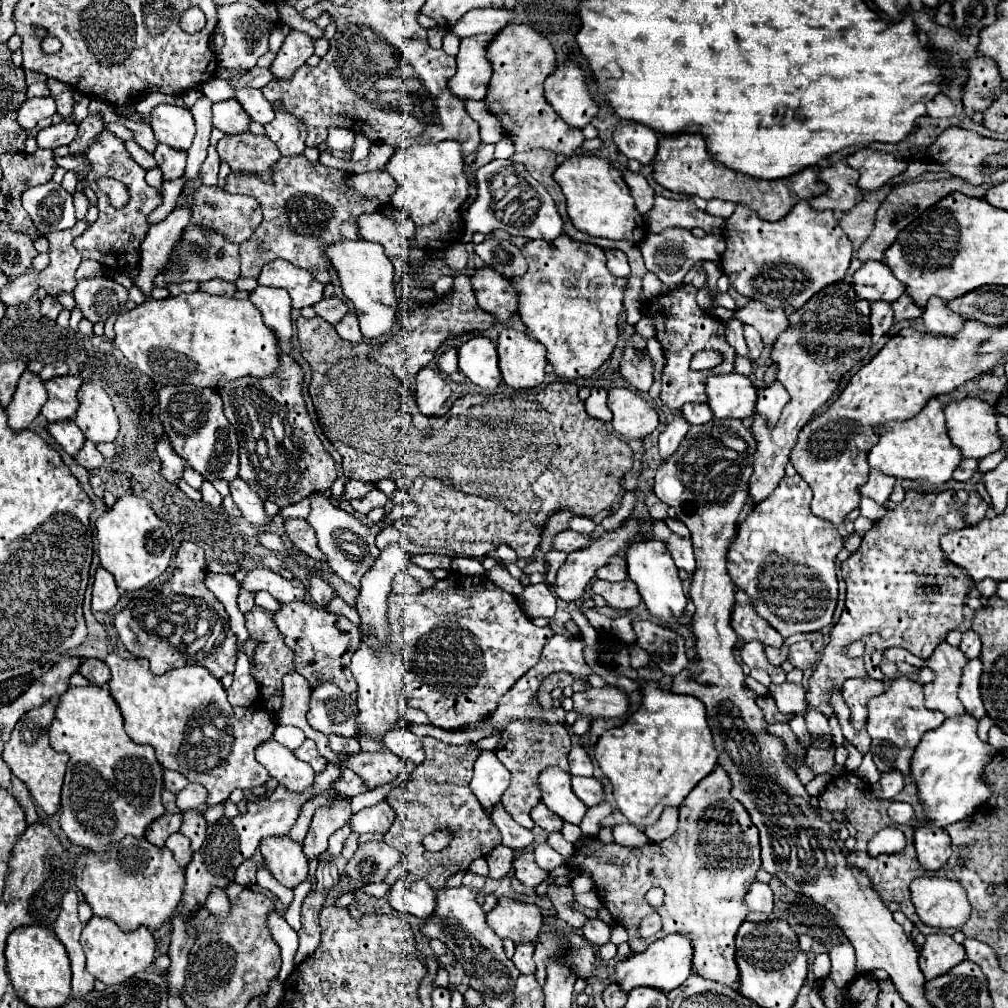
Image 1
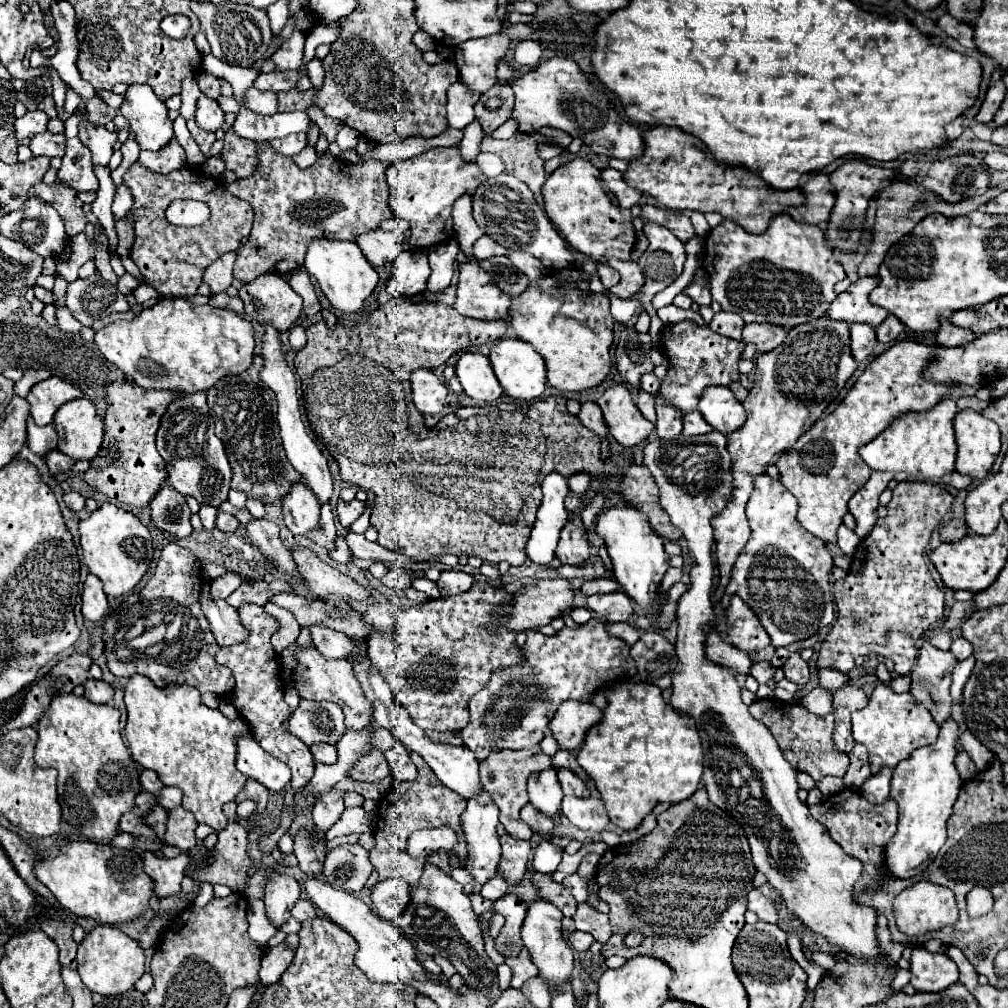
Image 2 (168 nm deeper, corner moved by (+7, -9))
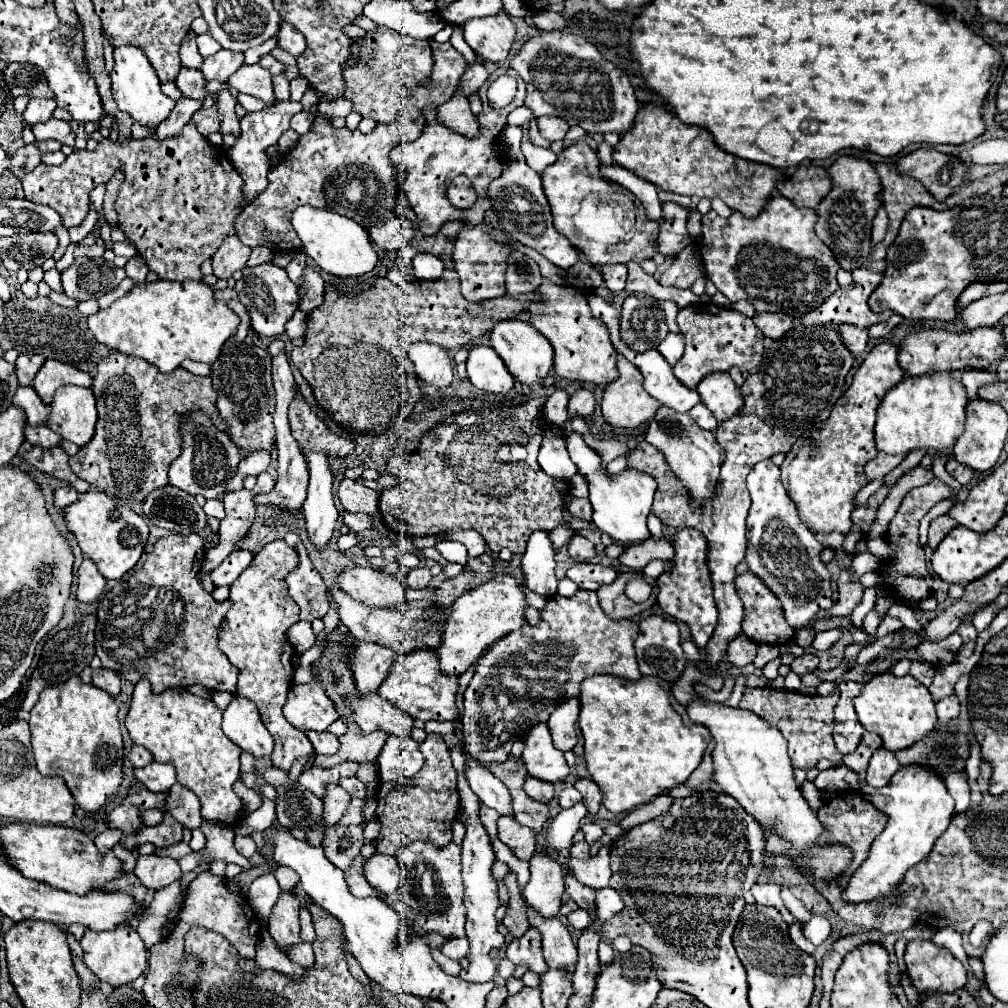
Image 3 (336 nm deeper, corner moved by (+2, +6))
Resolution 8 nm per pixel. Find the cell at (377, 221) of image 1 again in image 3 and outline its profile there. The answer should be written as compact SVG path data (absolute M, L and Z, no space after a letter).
M395 216L383 224L369 228L371 242L379 248L393 250L393 252L405 248L413 240L413 236L415 236L415 232L413 232L411 222L401 216Z

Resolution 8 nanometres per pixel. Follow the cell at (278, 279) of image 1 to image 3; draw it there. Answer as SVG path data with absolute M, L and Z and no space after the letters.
M271 262L255 266L255 268L243 268L243 278L235 282L235 290L239 294L239 300L247 308L251 316L251 326L263 336L275 338L285 332L285 324L293 316L293 310L299 304L297 286L289 280L287 272Z

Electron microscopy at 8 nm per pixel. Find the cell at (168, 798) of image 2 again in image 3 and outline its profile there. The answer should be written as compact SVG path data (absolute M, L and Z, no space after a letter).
M153 762L143 768L135 768L135 776L153 792L167 792L177 782L175 768L171 764L159 764L159 762Z

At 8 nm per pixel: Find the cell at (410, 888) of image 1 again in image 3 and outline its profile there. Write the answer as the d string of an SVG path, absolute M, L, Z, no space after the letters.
M375 854L365 862L365 878L385 896L393 896L403 880L403 868L395 856Z

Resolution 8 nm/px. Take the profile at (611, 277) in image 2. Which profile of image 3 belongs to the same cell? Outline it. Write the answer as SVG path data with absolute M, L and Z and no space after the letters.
M609 264L601 268L605 286L613 292L623 290L625 288L625 280L627 280L627 266L625 264Z

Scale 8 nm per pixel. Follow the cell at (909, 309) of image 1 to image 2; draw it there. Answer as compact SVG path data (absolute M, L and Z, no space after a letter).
M888 315L886 321L882 323L882 327L878 327L876 339L880 343L888 343L888 341L894 341L898 337L898 333L902 333L902 331L904 331L902 323L898 323L898 319L894 319L894 315Z

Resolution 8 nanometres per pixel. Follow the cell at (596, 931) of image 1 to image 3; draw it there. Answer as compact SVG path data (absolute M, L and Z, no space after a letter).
M575 910L575 912L571 912L571 914L567 916L567 924L569 924L573 930L583 932L583 930L591 924L591 916L589 916L587 910Z

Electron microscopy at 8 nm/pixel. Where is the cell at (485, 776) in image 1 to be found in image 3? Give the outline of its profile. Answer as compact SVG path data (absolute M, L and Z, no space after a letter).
M461 748L451 749L450 755L453 767L458 774L457 792L461 796L461 816L463 816L463 824L465 824L465 838L463 838L463 846L461 846L461 866L463 866L461 872L463 872L463 882L465 882L465 908L467 908L465 932L467 932L467 940L471 944L469 954L467 954L471 964L467 970L461 970L459 978L471 980L471 982L489 982L489 980L493 980L493 976L497 972L497 964L489 958L489 952L493 948L501 948L505 944L505 938L497 930L497 918L495 918L495 912L501 906L497 880L493 878L493 872L491 872L491 868L495 864L495 850L491 848L491 838L487 838L483 824L479 824L479 808L483 806L483 802L467 786L463 772L465 759Z

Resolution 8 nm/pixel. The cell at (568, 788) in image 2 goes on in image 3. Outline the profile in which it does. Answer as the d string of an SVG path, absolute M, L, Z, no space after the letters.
M579 778L575 782L575 788L583 794L583 802L591 814L595 814L601 806L601 790L591 778Z

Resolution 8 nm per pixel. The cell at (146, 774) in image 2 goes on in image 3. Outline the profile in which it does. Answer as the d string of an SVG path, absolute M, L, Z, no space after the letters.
M133 746L129 760L133 762L133 766L145 766L145 764L151 764L153 762L153 756L151 756L151 752L147 748Z

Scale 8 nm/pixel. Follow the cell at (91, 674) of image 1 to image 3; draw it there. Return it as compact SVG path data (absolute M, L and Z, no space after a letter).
M107 668L93 670L93 686L109 692L111 696L117 696L119 694L119 676L117 676L117 672L107 670Z

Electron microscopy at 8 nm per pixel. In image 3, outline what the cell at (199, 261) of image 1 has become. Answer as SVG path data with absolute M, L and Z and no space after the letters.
M229 236L211 258L213 274L217 278L229 280L233 276L233 272L245 268L249 254L251 254L249 246L245 246L237 236Z

